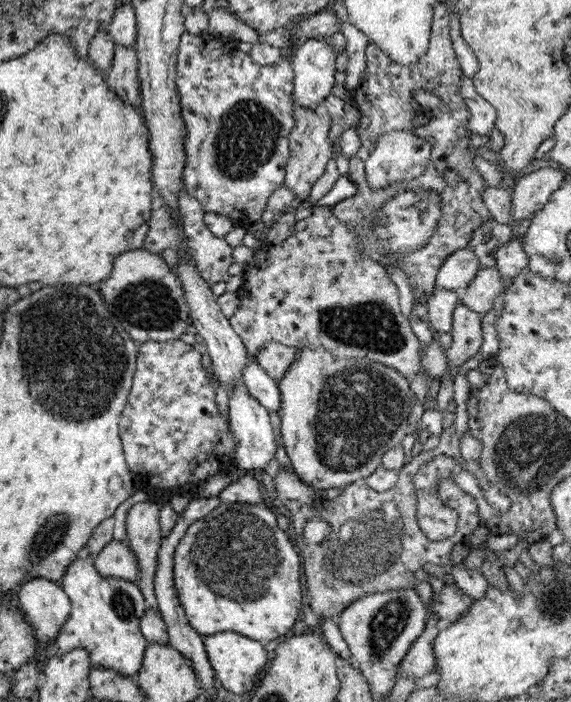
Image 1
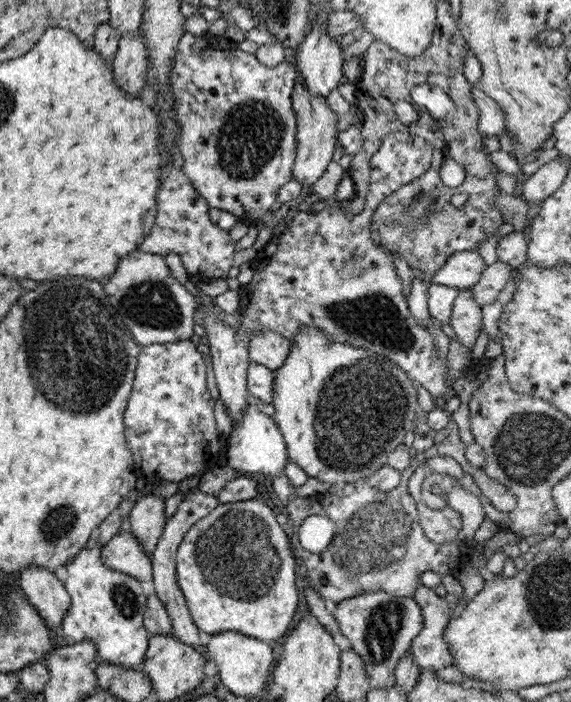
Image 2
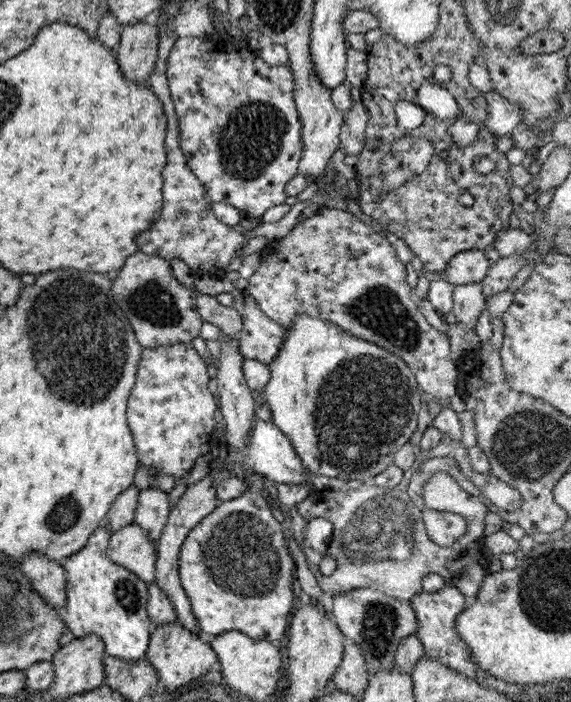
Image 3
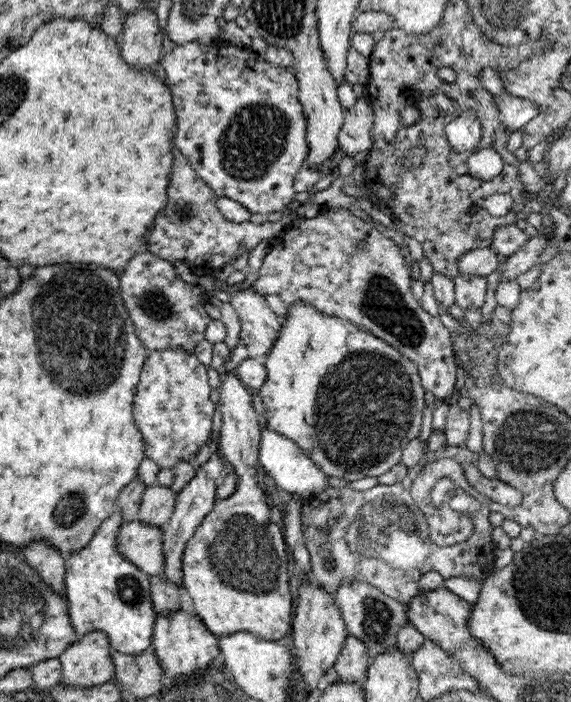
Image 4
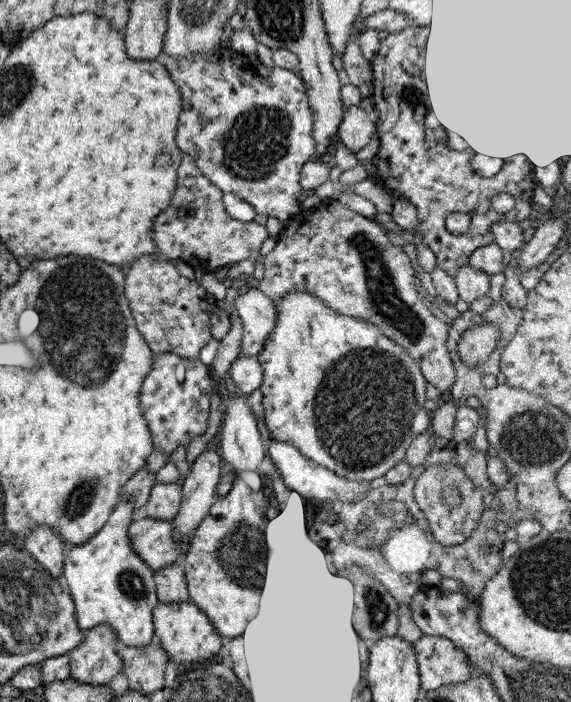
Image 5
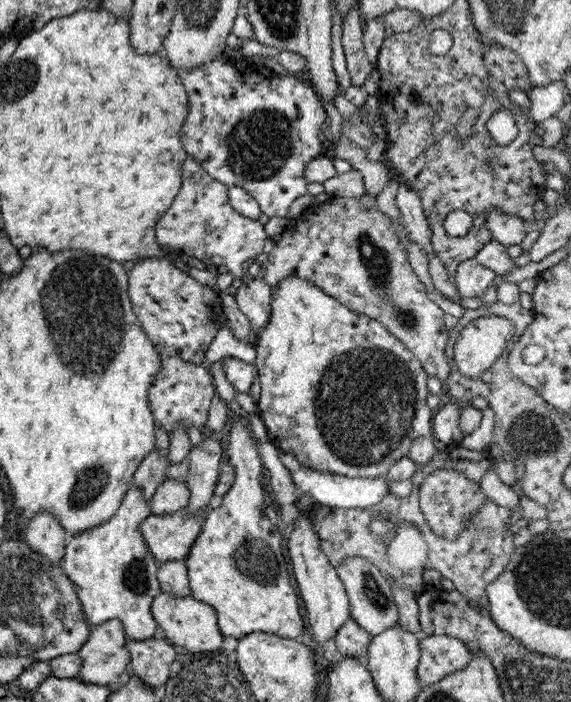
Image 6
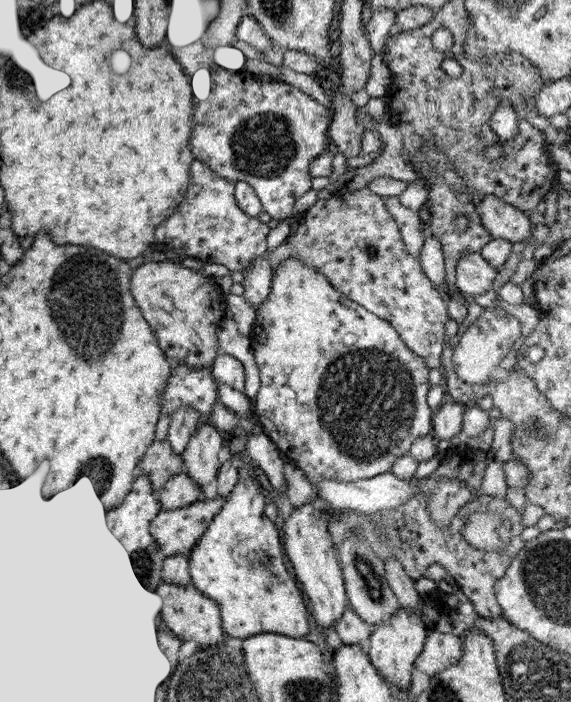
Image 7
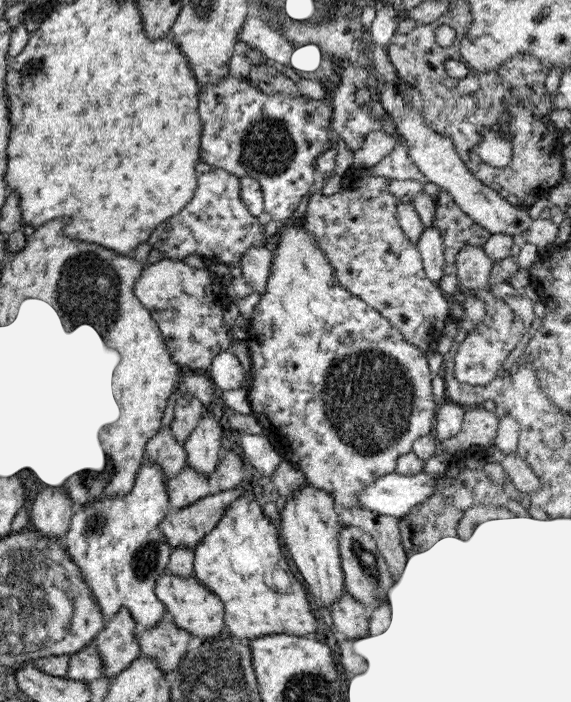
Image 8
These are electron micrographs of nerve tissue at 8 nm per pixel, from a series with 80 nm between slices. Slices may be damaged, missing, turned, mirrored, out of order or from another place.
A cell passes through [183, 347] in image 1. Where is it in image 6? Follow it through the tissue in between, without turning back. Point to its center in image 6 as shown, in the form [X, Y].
[180, 395]

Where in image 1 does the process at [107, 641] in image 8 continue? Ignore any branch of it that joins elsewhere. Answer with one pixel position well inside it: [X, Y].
[65, 688]

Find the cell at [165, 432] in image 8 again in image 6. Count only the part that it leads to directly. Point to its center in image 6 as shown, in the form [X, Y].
[151, 472]

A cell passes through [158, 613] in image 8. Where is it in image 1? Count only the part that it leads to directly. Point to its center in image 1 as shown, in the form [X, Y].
[105, 614]

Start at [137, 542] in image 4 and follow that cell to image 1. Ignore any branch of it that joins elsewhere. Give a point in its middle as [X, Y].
[116, 559]

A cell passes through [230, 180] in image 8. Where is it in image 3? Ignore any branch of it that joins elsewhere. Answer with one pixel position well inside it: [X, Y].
[186, 230]

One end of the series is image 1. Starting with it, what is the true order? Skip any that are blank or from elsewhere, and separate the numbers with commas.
1, 2, 3, 4, 5, 6, 7, 8

